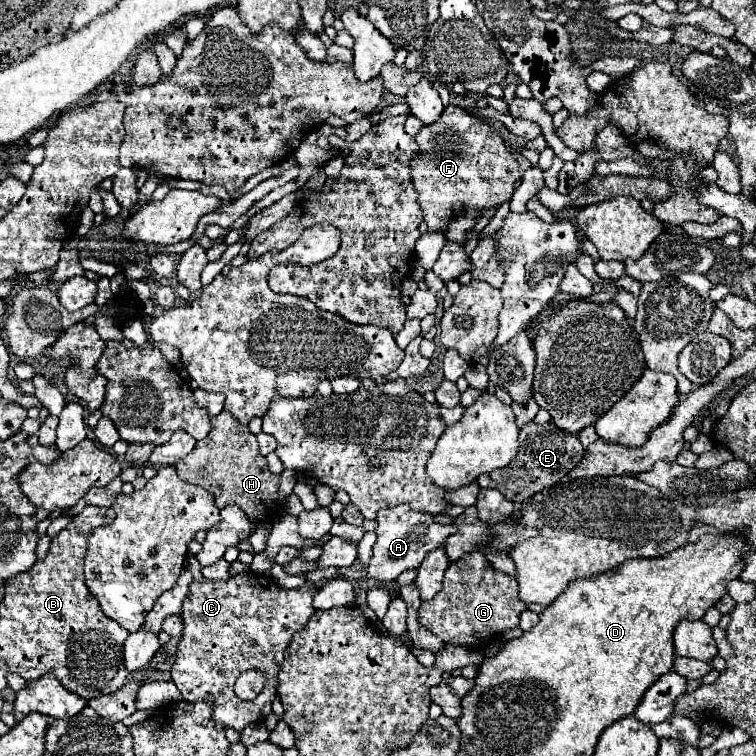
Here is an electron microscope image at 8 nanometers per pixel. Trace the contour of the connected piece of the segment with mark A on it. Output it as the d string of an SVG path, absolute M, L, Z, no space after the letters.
M396 505L396 507L386 507L378 511L378 529L376 529L376 543L372 547L372 559L368 565L368 575L372 579L390 583L394 581L402 571L406 569L418 569L422 559L438 549L442 541L454 533L452 525L440 525L434 521L432 515L422 513L422 511L412 511L408 505Z

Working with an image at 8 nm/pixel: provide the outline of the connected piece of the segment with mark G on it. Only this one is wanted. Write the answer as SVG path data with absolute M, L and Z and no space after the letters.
M468 553L458 563L450 563L444 575L444 587L430 601L424 601L420 607L420 623L438 635L444 643L462 645L462 647L486 647L488 639L504 629L514 629L520 623L520 613L526 609L526 603L518 597L518 581L496 571L482 553Z

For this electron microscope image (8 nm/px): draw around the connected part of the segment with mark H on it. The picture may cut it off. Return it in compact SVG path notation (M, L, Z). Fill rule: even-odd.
M220 411L218 415L214 415L210 425L210 433L196 443L194 451L176 463L178 475L184 481L210 489L210 493L214 493L216 497L218 507L236 503L248 513L254 523L274 521L276 517L280 517L284 513L284 507L282 503L278 503L276 495L280 475L270 473L266 459L258 453L258 443L250 429L238 423L238 419L228 411Z

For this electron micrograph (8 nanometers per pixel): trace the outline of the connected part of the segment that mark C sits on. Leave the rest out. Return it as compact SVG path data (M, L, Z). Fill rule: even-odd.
M242 573L230 577L228 581L192 581L190 593L182 605L182 621L184 633L176 651L176 661L172 665L172 681L176 683L182 699L186 701L212 701L214 703L214 723L224 725L226 729L242 731L246 725L264 723L264 719L272 713L272 701L278 697L278 673L284 661L284 651L290 643L290 637L306 625L310 615L316 611L312 605L318 587L314 583L306 583L300 589L284 589L274 577L258 575L258 573ZM260 669L266 673L266 685L262 693L254 701L242 701L234 693L234 683L242 671Z

